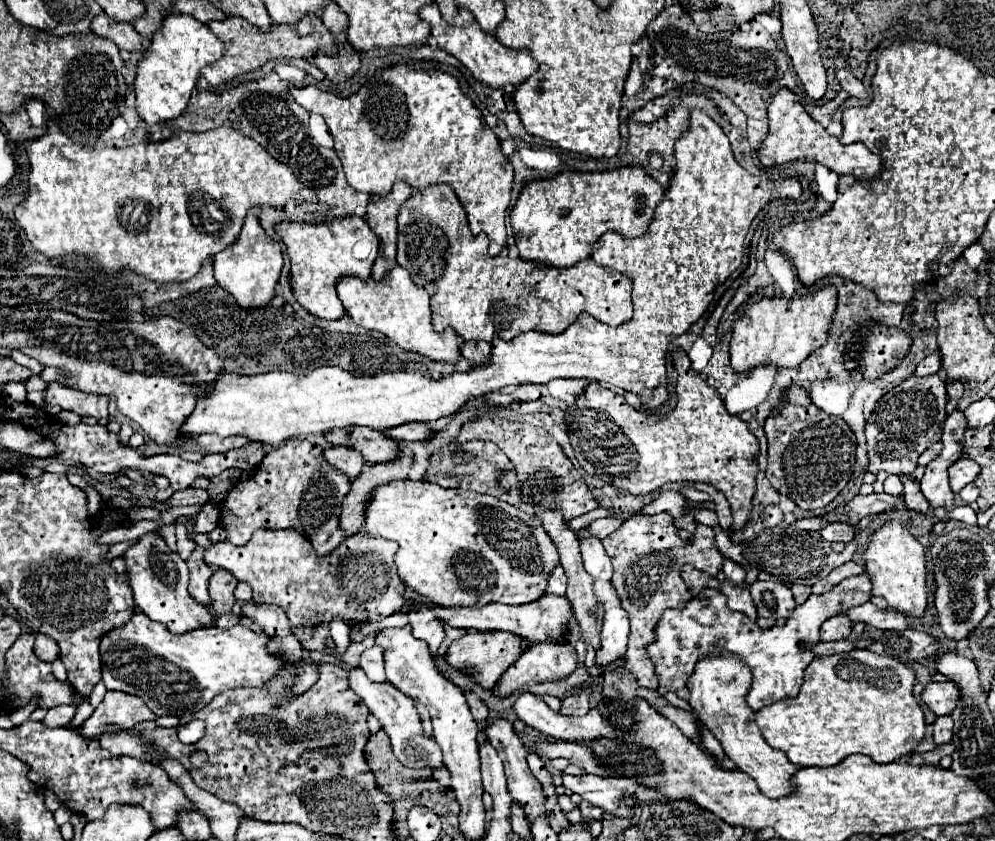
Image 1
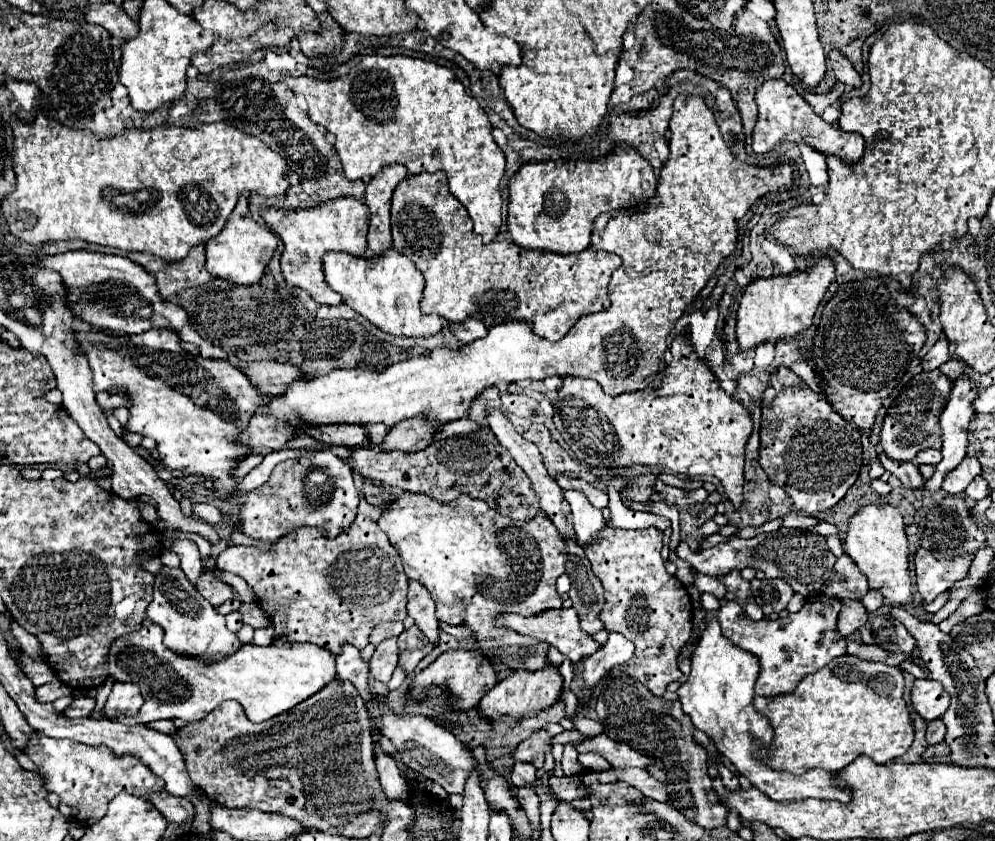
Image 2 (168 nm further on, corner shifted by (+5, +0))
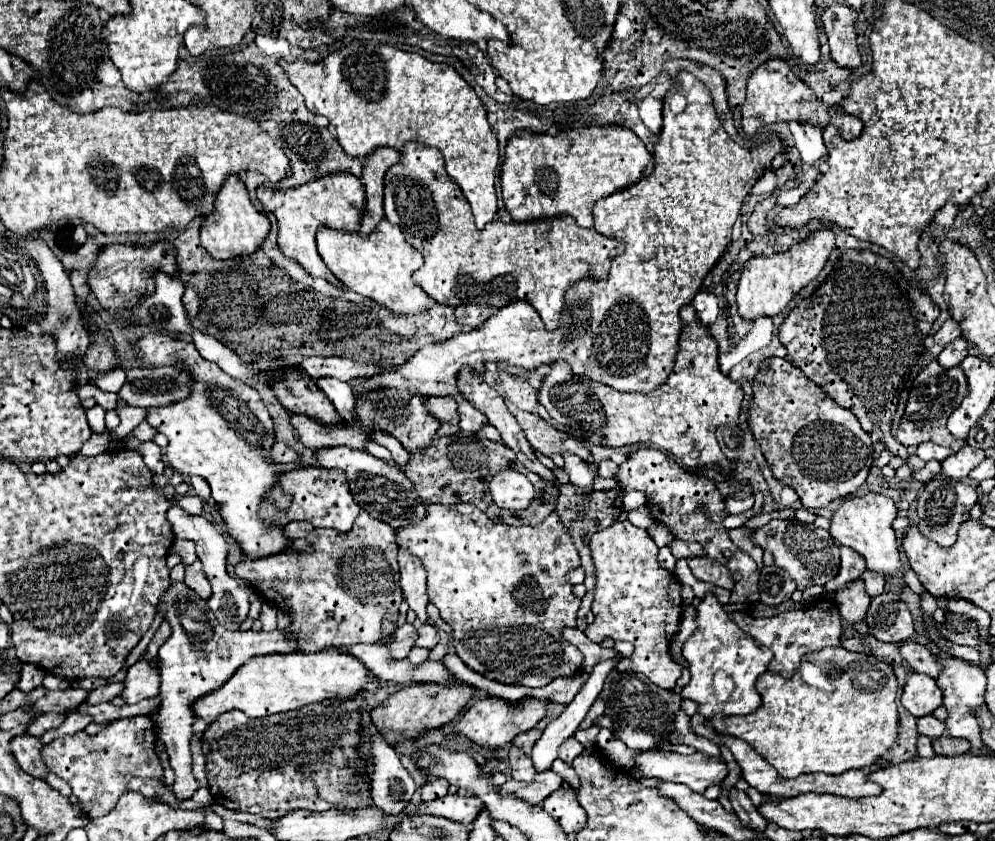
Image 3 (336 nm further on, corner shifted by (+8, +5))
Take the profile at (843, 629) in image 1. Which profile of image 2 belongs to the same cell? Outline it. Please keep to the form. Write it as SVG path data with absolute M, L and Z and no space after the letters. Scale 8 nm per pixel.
M843 599L841 601L843 607L841 607L841 613L839 613L839 633L843 637L851 635L853 631L857 631L861 625L867 623L867 609L861 605L861 601L855 601L855 599Z

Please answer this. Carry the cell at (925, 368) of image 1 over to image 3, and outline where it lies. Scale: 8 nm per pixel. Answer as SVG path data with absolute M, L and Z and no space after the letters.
M948 318L942 326L940 326L940 330L934 334L934 346L930 348L930 354L932 354L932 358L936 358L952 340L956 340L960 336L960 328L958 328L958 324L952 320L952 318Z

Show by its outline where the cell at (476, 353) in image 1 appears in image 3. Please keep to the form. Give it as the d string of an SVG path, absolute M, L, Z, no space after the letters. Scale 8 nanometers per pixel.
M458 306L456 308L456 320L462 326L470 326L470 328L478 328L484 320L488 320L492 314L496 312L496 308L488 308L488 306Z

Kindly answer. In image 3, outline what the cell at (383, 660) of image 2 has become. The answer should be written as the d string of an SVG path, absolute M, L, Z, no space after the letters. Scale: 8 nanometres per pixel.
M404 624L404 626L400 626L400 628L392 634L392 640L386 644L388 650L390 650L390 654L392 654L392 658L396 658L396 660L404 660L404 658L408 656L410 648L414 646L416 636L418 636L418 634L416 634L416 630L414 630L412 624Z

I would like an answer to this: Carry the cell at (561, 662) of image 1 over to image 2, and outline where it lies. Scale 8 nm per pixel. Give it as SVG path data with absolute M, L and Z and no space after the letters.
M547 665L543 671L535 671L535 673L515 671L513 675L509 675L501 683L497 683L479 701L477 707L479 707L483 719L487 719L487 721L503 721L509 727L515 727L521 719L535 717L543 709L551 707L561 697L561 687L563 687L563 679L561 679L561 675L559 675L559 671L557 671L555 665Z

